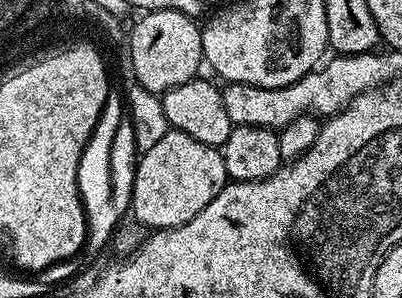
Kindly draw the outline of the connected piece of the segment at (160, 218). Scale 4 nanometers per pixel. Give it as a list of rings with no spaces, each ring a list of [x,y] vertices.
[[[170,129],[155,147],[140,154],[133,184],[131,217],[138,221],[138,226],[146,225],[146,230],[149,231],[174,229],[195,219],[195,215],[199,215],[199,211],[203,211],[203,207],[207,207],[207,203],[211,203],[211,199],[219,195],[219,191],[226,183],[225,164],[221,158],[220,148],[199,143],[199,139],[191,139],[191,135],[178,129]]]

